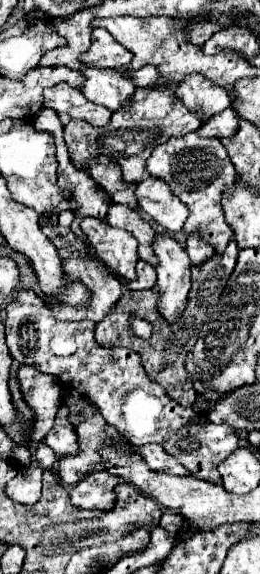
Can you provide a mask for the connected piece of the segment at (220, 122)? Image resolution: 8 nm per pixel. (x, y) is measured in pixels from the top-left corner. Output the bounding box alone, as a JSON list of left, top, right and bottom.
[196,109,238,139]

